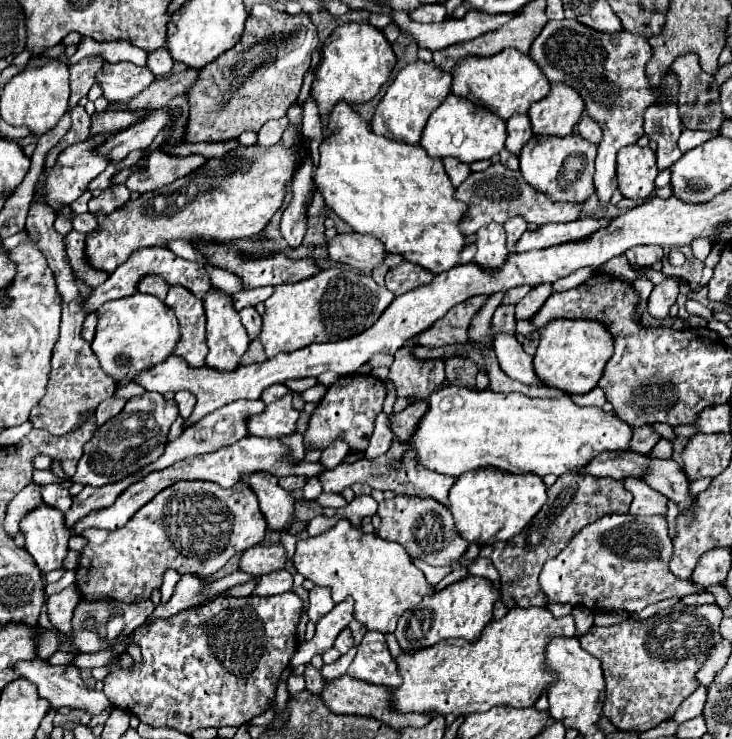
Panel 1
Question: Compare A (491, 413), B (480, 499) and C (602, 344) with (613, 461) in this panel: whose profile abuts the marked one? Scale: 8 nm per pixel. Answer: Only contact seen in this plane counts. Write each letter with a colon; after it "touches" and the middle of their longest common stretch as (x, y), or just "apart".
A: touches (602, 452)
B: apart
C: apart

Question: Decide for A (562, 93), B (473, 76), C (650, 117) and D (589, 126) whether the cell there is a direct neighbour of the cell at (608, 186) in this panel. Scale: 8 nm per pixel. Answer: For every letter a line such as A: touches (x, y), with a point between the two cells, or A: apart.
A: touches (574, 91)
B: touches (540, 67)
C: touches (648, 108)
D: touches (597, 124)

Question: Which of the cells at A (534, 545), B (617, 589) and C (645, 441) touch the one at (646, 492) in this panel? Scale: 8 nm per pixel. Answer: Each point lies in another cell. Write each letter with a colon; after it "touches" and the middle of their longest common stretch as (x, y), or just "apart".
A: touches (629, 492)
B: touches (646, 515)
C: apart

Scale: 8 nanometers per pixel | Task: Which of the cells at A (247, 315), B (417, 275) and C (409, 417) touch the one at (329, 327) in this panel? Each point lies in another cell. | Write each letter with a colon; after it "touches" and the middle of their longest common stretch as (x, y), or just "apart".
A: touches (261, 327)
B: touches (390, 290)
C: apart

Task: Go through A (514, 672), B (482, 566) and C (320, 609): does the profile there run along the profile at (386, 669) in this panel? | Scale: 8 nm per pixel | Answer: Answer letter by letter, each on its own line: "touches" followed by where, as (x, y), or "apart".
A: touches (398, 675)
B: apart
C: apart

